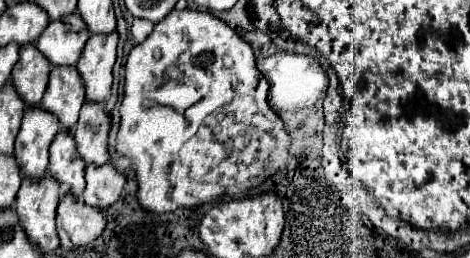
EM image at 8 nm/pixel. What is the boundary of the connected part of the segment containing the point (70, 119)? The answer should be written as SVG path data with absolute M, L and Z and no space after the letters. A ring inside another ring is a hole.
M53 67L41 107L55 113L63 129L71 129L77 123L83 101L83 83L79 83L79 71L75 71L75 67Z

